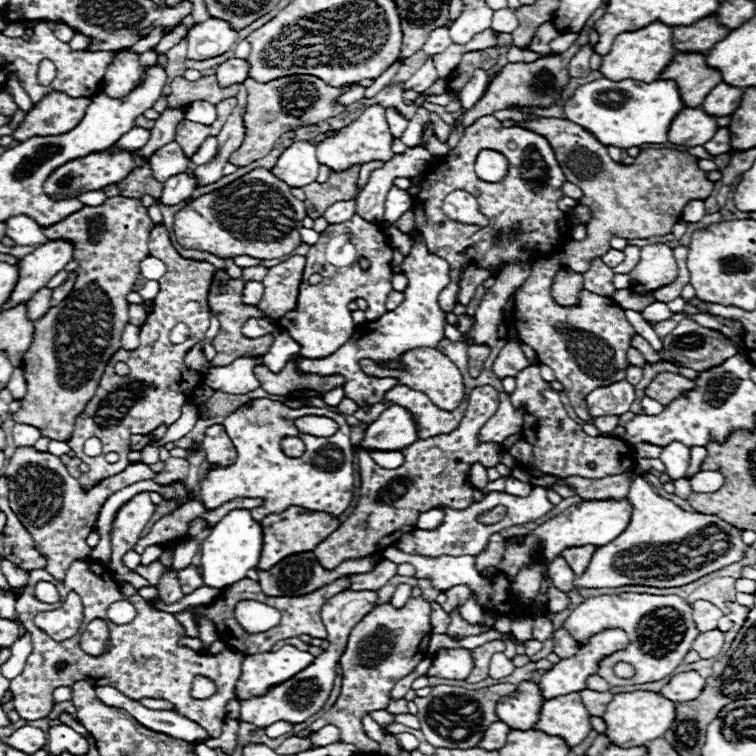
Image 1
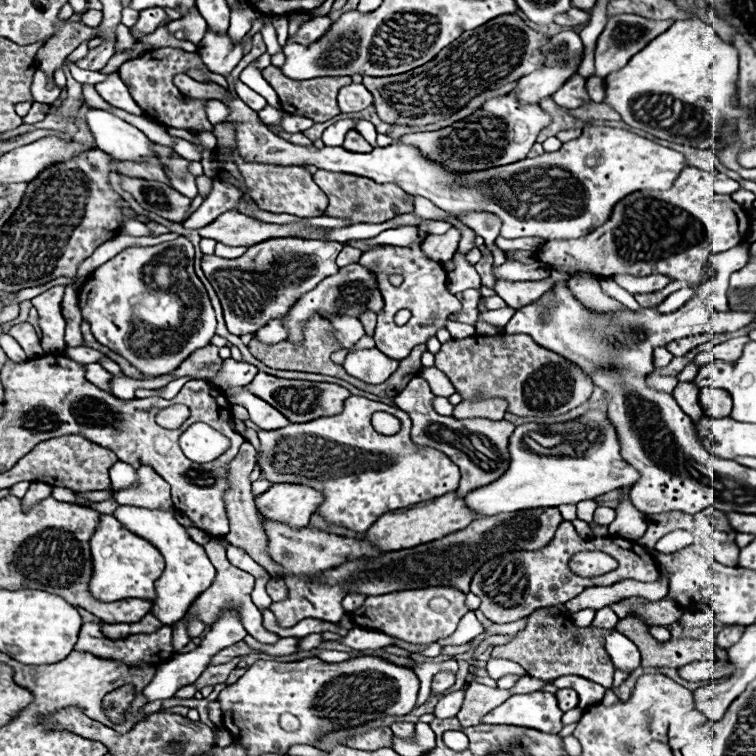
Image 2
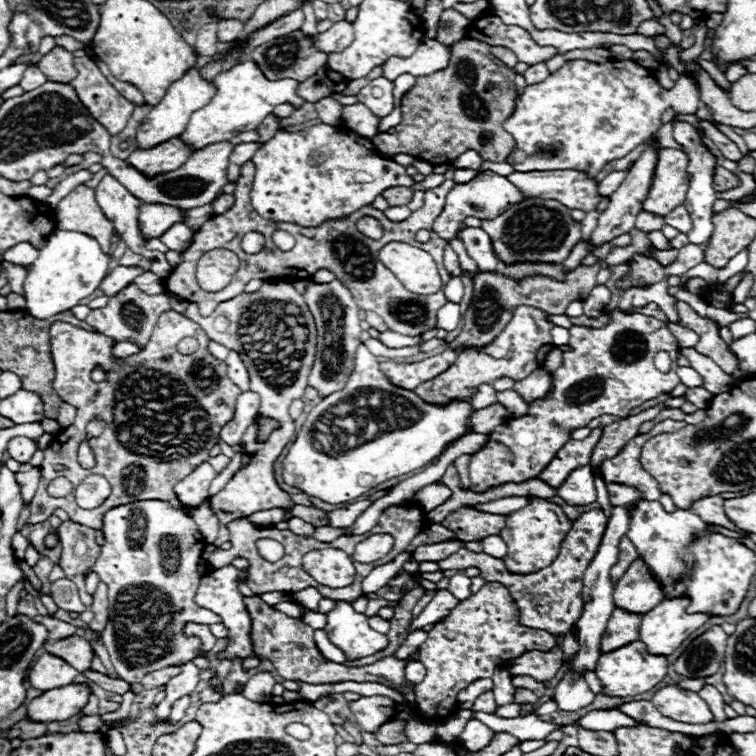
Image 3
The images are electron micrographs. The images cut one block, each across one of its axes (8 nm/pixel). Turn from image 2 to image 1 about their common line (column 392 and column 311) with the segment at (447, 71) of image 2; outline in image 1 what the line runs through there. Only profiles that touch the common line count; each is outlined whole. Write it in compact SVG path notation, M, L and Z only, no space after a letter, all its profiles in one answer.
M304 74L284 76L266 84L260 84L248 78L244 86L248 90L248 106L246 106L246 118L244 118L246 138L240 150L236 150L236 154L232 154L232 158L228 160L230 164L236 164L236 166L248 166L258 158L264 158L284 132L322 122L346 110L346 106L334 104L334 100L338 100L344 94L342 88L332 88L316 76L304 76Z

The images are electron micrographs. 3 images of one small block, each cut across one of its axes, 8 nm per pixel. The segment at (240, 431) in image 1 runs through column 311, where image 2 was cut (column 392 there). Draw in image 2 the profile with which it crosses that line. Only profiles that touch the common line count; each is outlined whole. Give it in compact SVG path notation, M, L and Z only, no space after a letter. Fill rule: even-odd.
M362 396L346 398L340 414L320 416L312 422L290 424L280 430L258 430L258 438L260 438L258 466L262 470L262 478L270 480L272 484L278 484L278 482L302 484L302 486L310 486L310 488L322 492L324 502L318 506L316 514L320 514L330 524L338 524L338 526L344 526L354 532L364 532L384 512L454 492L458 486L458 480L460 480L460 472L448 460L448 456L440 454L438 450L416 448L412 444L408 414L404 414L396 406L372 402ZM374 412L390 412L392 416L396 416L402 422L400 432L396 432L392 436L378 434L370 422Z

